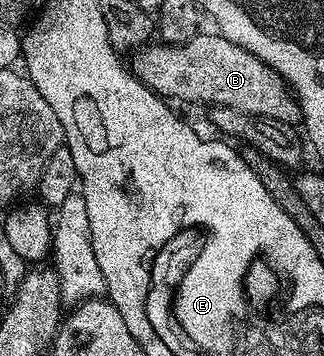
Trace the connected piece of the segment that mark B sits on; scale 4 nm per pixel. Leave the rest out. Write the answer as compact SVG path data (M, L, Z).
M198 32L196 37L182 45L153 43L142 48L132 58L132 72L162 99L174 97L177 101L198 101L204 107L235 107L251 115L279 119L279 123L291 126L301 121L301 104L288 83L273 68L228 41L220 32L205 32Z

